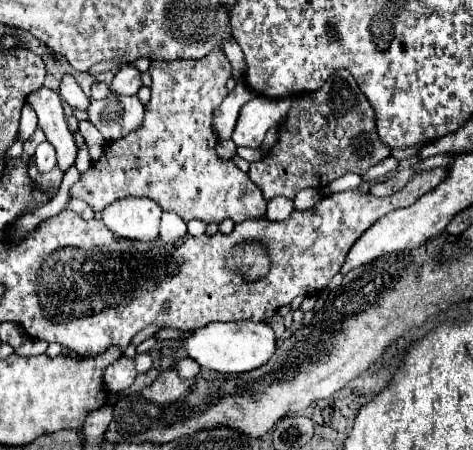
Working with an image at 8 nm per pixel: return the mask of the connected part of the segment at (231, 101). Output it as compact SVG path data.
M240 81L240 83L226 95L226 99L222 101L222 105L214 111L214 121L212 121L218 139L230 139L242 105L248 103L252 97L254 97L254 93L252 93L252 89L246 87L244 81Z

